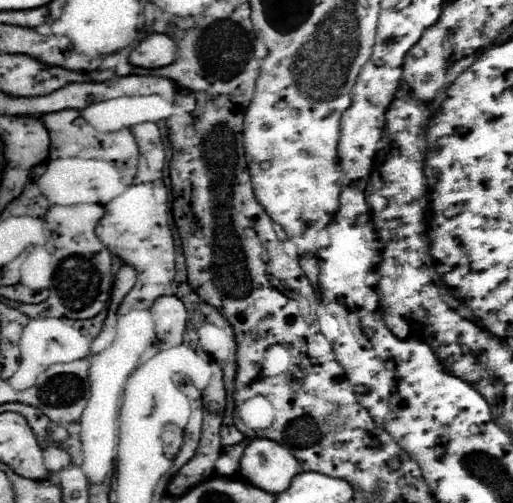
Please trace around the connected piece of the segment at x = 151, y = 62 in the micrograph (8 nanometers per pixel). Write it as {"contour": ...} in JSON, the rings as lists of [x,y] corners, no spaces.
{"contour":[[[150,34],[130,52],[130,64],[138,68],[154,70],[172,64],[174,60],[168,60],[172,56],[176,58],[174,40],[166,34]]]}

